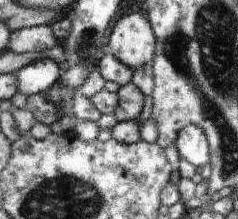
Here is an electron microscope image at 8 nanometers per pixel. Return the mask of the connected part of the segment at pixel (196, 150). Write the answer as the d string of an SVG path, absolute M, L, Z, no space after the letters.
M189 125L179 134L175 143L181 157L190 162L198 171L210 164L211 154L208 140L201 128Z

